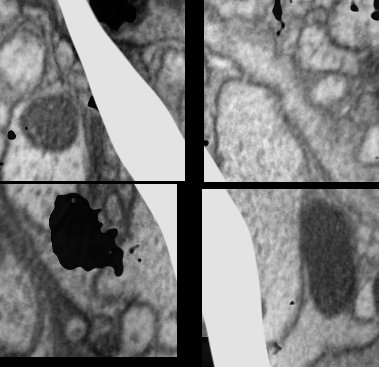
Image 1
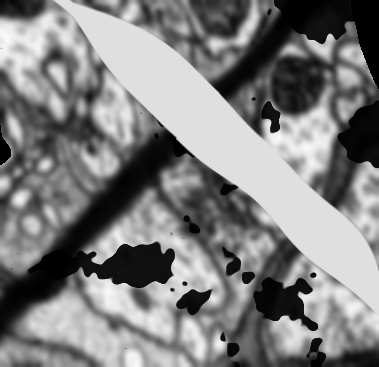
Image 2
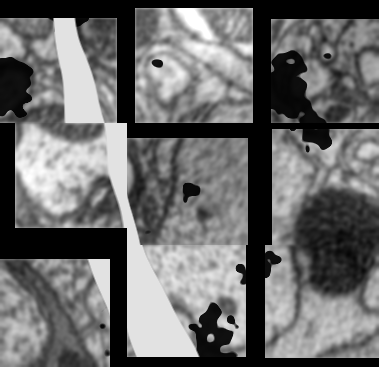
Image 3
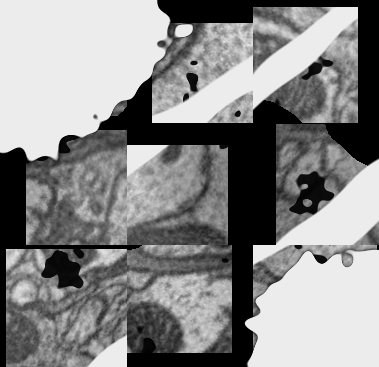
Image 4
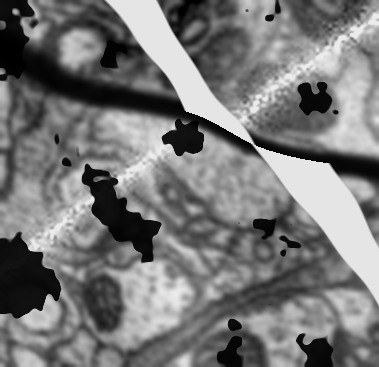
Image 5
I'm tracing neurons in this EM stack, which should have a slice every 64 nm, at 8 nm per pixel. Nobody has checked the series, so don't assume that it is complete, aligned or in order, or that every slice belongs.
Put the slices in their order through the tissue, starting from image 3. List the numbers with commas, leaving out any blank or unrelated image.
3, 2, 4, 1, 5

